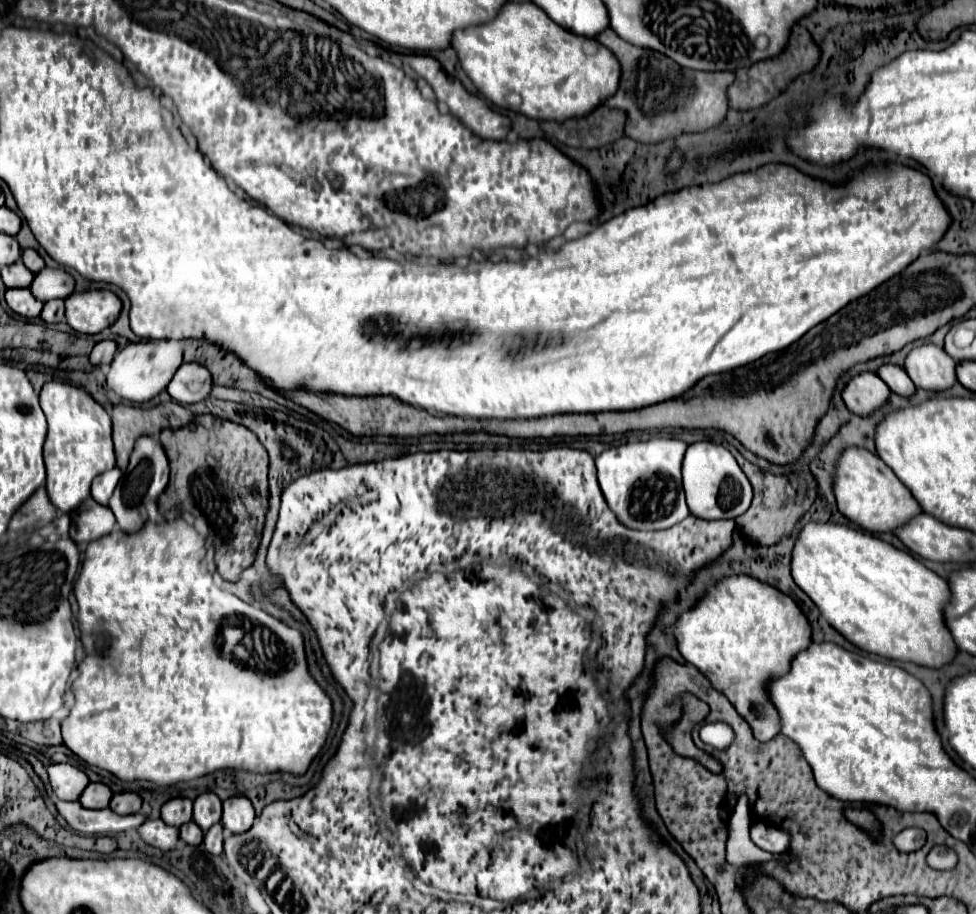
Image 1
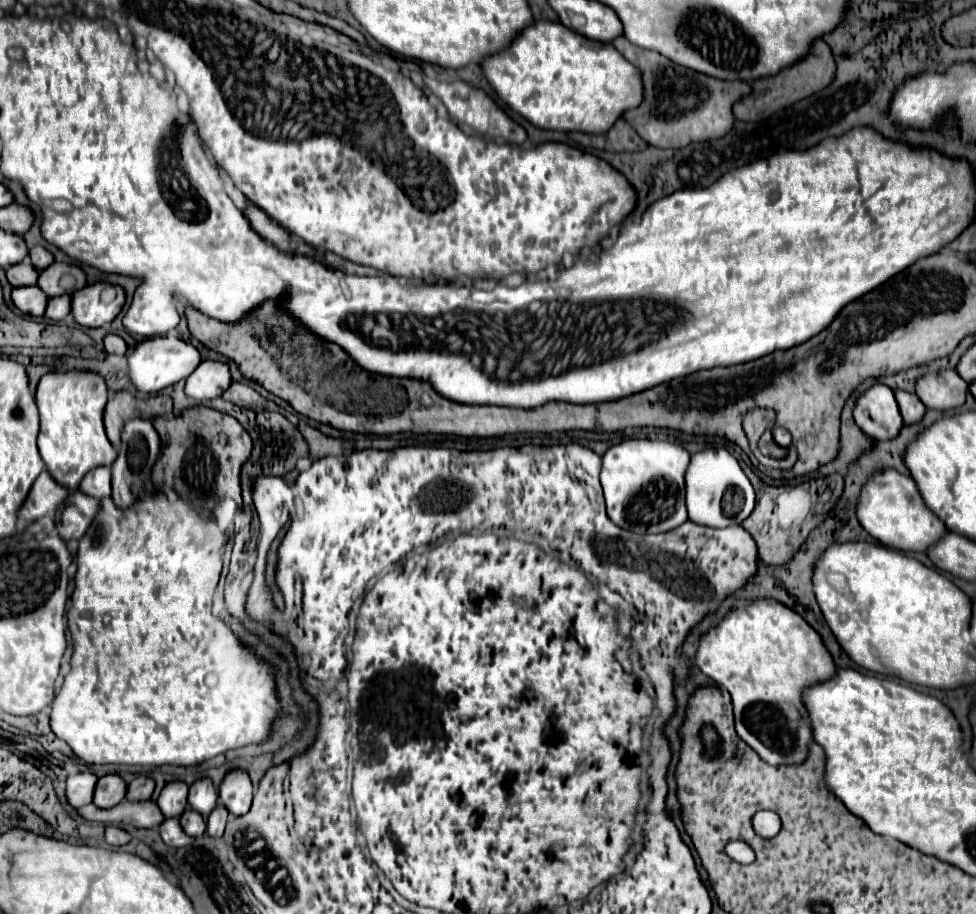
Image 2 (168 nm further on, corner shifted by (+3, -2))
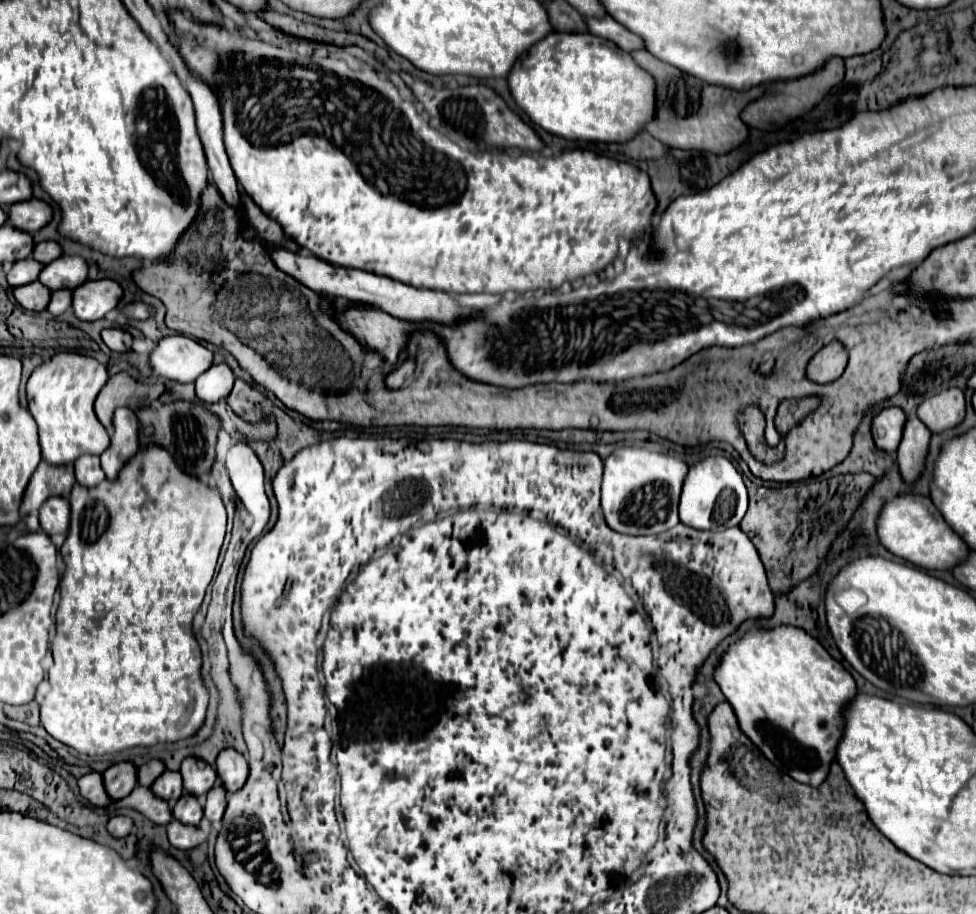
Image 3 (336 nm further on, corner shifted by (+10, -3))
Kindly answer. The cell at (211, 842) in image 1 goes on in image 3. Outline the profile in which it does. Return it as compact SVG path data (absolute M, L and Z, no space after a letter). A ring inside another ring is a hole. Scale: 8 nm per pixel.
M217 782L217 786L213 786L213 790L209 790L207 798L205 798L205 816L211 822L219 822L223 818L227 806L227 790L225 786L221 786L221 782Z

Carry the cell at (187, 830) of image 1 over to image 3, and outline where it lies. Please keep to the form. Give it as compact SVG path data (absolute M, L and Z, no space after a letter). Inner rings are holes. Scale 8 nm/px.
M183 794L175 808L173 808L173 816L175 820L183 822L183 824L193 824L197 826L199 820L203 818L203 806L201 806L201 800L199 798L193 798L191 794Z

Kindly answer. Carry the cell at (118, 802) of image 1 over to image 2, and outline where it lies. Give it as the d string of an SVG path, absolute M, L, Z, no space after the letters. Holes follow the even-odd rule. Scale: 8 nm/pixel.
M136 777L128 789L126 789L126 799L128 801L148 801L154 791L154 781L146 777Z

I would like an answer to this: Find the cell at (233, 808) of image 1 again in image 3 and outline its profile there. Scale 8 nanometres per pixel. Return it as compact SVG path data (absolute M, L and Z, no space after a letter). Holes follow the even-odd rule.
M223 748L219 752L217 762L215 762L215 770L229 792L239 790L245 784L247 774L249 774L245 756L233 748Z

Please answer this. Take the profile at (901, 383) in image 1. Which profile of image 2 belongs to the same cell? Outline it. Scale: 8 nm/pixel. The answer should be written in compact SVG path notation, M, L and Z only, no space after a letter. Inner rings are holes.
M894 389L894 397L900 405L900 413L902 413L904 423L916 423L922 419L926 407L914 393L908 393L904 389Z

